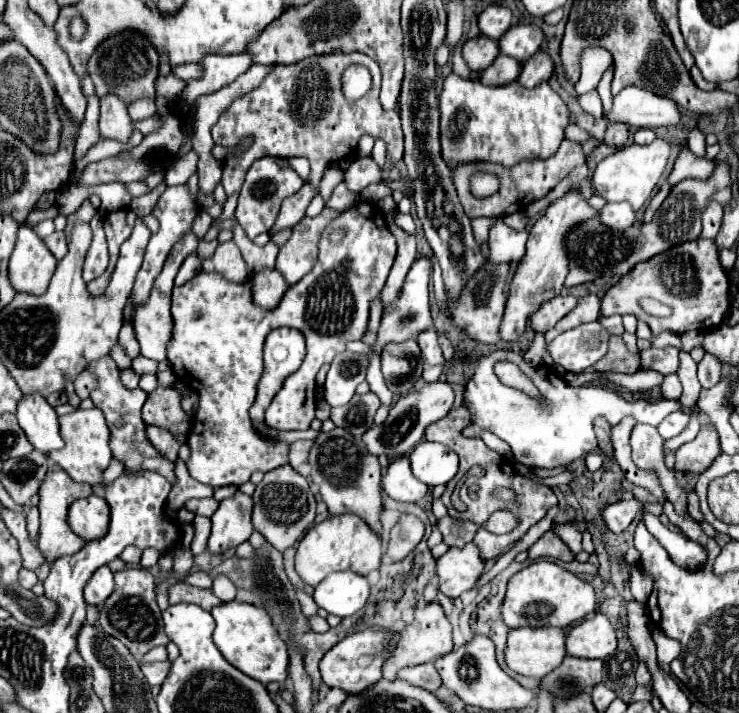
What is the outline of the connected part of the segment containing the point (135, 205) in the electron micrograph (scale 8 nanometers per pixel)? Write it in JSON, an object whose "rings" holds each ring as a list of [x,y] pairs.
{"rings":[[[160,184],[158,188],[154,188],[152,190],[152,194],[146,194],[146,196],[140,196],[140,198],[134,198],[132,202],[130,202],[130,210],[136,214],[136,216],[148,216],[150,212],[152,212],[152,208],[156,206],[156,202],[158,202],[158,198],[160,198],[160,192],[164,192],[164,184]]]}

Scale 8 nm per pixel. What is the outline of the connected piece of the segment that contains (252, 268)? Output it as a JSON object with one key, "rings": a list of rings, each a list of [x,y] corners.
{"rings":[[[233,216],[231,220],[234,222],[233,240],[239,247],[242,256],[244,256],[244,262],[248,266],[248,276],[254,278],[258,272],[262,272],[264,268],[272,268],[274,266],[274,260],[278,256],[278,246],[268,242],[266,246],[258,248],[253,242],[248,242],[242,228],[238,224],[236,218]]]}

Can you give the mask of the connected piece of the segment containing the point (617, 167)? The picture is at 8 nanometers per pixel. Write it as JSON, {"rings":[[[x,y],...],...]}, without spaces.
{"rings":[[[656,138],[648,146],[628,144],[628,146],[620,148],[618,152],[614,152],[612,156],[604,158],[596,166],[594,178],[592,178],[594,192],[604,196],[608,202],[628,200],[634,206],[634,210],[638,210],[648,200],[648,196],[652,194],[652,190],[658,184],[660,176],[664,174],[664,168],[668,164],[668,156],[670,156],[670,144],[666,140],[662,140],[662,138]]]}

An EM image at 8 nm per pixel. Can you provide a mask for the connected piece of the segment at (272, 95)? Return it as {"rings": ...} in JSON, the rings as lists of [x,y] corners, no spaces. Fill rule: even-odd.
{"rings":[[[362,52],[350,54],[328,54],[328,56],[312,56],[304,58],[292,66],[274,66],[272,72],[260,82],[258,88],[240,96],[226,108],[218,122],[212,126],[212,138],[218,146],[238,146],[244,138],[252,138],[248,150],[230,152],[224,162],[222,186],[226,192],[238,192],[242,188],[244,176],[252,162],[274,156],[274,158],[290,158],[304,156],[310,160],[310,176],[306,184],[310,184],[316,192],[320,192],[320,180],[326,166],[344,160],[350,156],[358,140],[364,134],[370,134],[374,140],[386,142],[386,162],[398,164],[402,160],[402,128],[400,116],[382,110],[378,102],[380,94],[380,66]],[[362,64],[372,74],[372,88],[360,100],[348,100],[342,92],[342,74],[348,66]]]}

